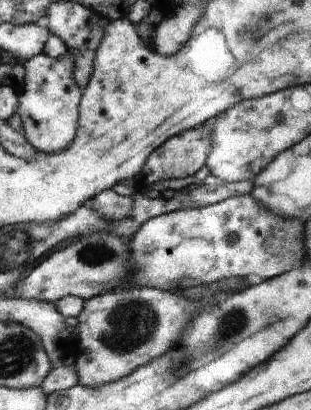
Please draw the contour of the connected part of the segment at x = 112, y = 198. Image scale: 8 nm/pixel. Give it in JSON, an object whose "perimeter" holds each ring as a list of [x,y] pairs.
{"perimeter":[[[112,189],[93,196],[89,204],[103,219],[121,221],[133,214],[133,197],[118,195]]]}

